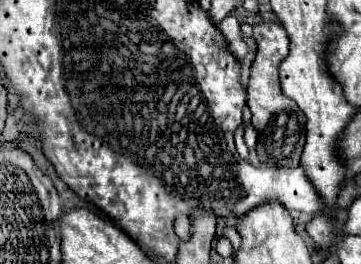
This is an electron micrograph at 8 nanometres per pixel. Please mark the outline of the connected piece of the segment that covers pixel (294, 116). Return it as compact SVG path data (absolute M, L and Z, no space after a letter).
M263 21L253 27L257 41L257 57L251 65L247 105L251 109L251 125L257 131L257 157L269 167L297 167L305 145L305 115L295 101L283 97L279 85L279 65L289 55L289 39L279 23Z

